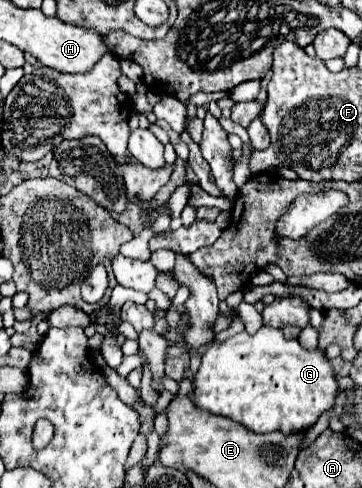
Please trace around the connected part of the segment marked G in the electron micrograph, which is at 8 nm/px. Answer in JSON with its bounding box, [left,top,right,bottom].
[191,326,339,434]

